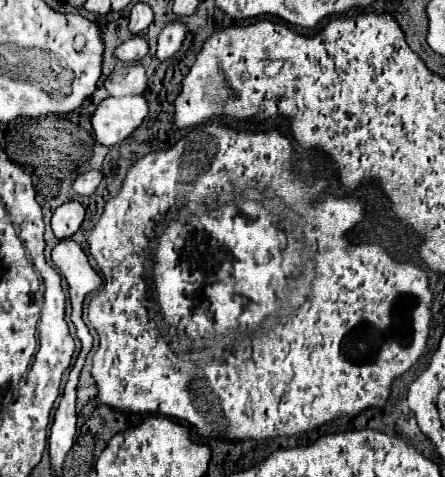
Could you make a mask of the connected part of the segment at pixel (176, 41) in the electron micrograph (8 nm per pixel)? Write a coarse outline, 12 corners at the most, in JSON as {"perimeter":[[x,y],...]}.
{"perimeter":[[167,22],[157,38],[157,58],[169,60],[181,48],[187,28]]}

